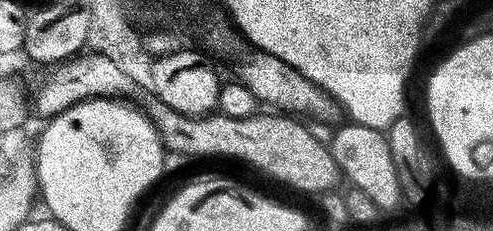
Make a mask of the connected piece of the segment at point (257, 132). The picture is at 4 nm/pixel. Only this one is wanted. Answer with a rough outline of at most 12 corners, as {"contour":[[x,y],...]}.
{"contour":[[140,104],[167,153],[227,156],[298,192],[340,180],[293,115],[185,116]]}

